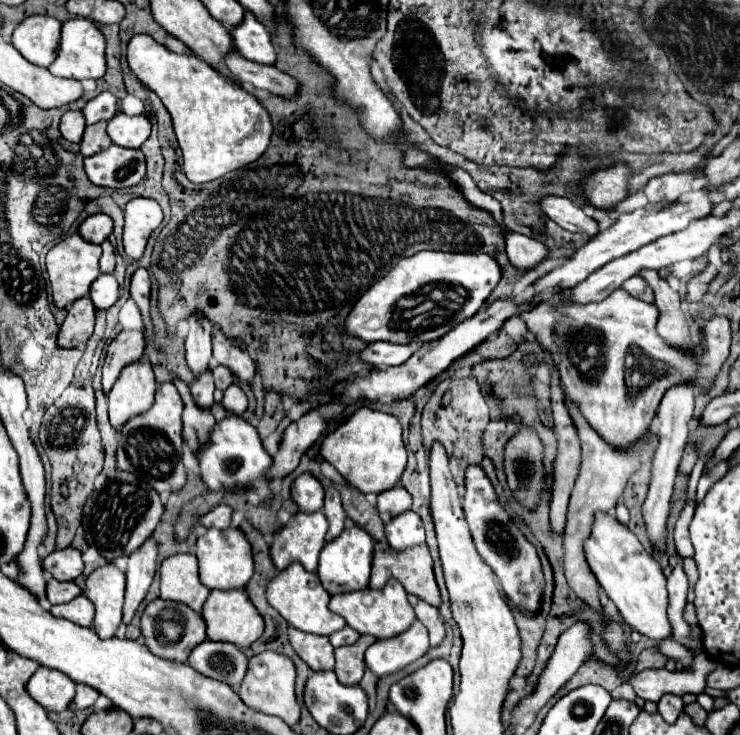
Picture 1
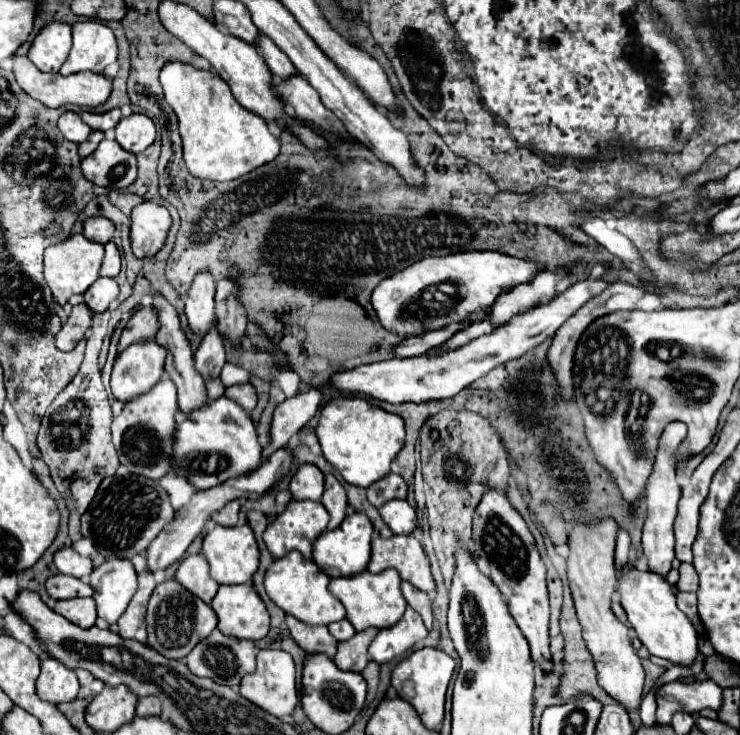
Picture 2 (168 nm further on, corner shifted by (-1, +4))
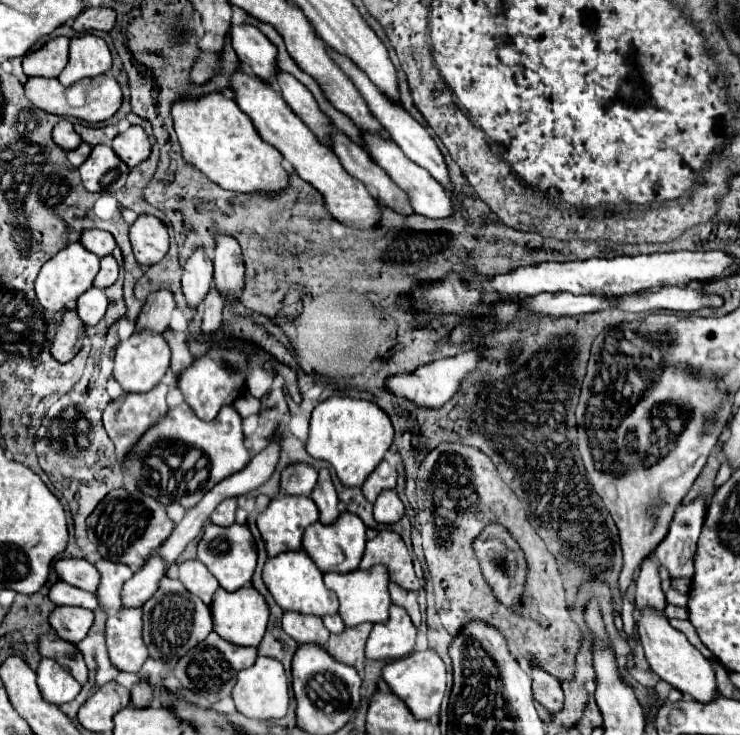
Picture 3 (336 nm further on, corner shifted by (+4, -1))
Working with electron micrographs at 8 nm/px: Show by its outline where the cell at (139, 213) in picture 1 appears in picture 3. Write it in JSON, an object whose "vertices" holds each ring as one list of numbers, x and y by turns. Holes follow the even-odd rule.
{"vertices":[[140,215,130,227,130,243,140,265,154,265,168,253,168,229,154,215]]}

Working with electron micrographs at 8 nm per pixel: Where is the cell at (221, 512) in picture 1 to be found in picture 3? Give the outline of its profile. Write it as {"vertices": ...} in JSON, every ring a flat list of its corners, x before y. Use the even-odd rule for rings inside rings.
{"vertices":[[226,499,214,509,212,523,220,527,228,527,234,523,234,513,236,513,236,499]]}

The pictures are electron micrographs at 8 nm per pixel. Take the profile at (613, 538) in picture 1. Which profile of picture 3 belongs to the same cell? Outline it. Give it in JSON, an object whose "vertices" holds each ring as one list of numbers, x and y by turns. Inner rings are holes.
{"vertices":[[646,607,640,611,640,621,638,621,638,633,640,633,640,643,646,651,646,659,652,667,652,671,666,683,670,683,674,689,678,689,682,695,692,697,698,703,710,703,718,697,718,687,716,687,716,673,712,663,694,647,688,643,688,639,676,631,666,617,658,615,654,609]]}

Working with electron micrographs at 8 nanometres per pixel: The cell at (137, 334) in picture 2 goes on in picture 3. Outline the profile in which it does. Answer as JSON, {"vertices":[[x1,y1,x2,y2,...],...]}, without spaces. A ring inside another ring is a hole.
{"vertices":[[160,289,158,293,150,293,144,303,140,317,136,321,136,329,154,329,162,333,170,325,170,315,174,311,174,295,168,289]]}

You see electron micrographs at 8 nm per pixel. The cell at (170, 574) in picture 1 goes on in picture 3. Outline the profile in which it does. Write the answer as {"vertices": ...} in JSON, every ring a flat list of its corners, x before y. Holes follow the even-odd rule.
{"vertices":[[192,559,192,561,184,561,180,563,178,567,178,579,184,583,184,587,198,595,206,605,210,605,212,601,212,595,216,593,218,589,218,581,216,577,208,571,208,567,204,563,200,563,198,559]]}

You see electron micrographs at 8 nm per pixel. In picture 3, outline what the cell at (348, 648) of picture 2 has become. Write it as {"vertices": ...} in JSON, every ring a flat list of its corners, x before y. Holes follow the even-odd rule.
{"vertices":[[362,623,358,627,344,627,344,631,338,635,330,635,328,639,330,655,346,665,356,667,362,673,366,663,364,645,370,635,370,629,372,629,370,623]]}

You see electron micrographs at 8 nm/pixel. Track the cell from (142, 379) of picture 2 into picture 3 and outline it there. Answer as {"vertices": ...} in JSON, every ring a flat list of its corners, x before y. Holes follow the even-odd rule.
{"vertices":[[150,329,134,331,134,335,128,341,122,341,116,349,114,379,122,385,122,389,126,393,144,393,160,383,160,379,166,375,168,367,170,367,170,347,168,347,164,335,154,333]]}

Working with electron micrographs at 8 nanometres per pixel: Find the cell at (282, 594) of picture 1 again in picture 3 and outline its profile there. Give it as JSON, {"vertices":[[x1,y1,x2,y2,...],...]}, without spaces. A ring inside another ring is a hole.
{"vertices":[[304,549,286,551,268,559,264,565,262,577,268,591,272,593,272,597,284,611,298,611,298,613,308,613,308,615,318,615,318,617,338,613,336,593,326,589,322,581,322,573,316,569,316,565,312,563,312,557]]}

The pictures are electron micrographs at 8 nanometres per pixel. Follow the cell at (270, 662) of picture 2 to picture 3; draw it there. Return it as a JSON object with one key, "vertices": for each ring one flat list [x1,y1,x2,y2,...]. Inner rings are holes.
{"vertices":[[258,657,256,663,248,669,242,669,238,673,238,681,232,689,232,699,236,703,236,709,250,717,250,719,280,719,288,711,290,695,288,695,288,679,284,675,284,667,280,661,274,661,270,657]]}

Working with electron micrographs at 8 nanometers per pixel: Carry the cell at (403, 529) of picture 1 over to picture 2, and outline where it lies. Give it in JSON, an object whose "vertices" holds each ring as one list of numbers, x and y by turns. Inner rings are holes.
{"vertices":[[391,500,379,512,393,534,413,534,419,528,417,512,409,506,407,500]]}

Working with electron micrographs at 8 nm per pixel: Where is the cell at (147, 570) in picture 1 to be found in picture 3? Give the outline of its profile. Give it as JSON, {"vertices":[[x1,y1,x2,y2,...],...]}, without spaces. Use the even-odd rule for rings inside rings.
{"vertices":[[120,609,106,623,106,647,112,665,124,673,138,673,148,659,142,643,142,609]]}

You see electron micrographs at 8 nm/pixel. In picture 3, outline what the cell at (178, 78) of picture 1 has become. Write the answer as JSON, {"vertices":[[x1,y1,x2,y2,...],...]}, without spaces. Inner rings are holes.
{"vertices":[[222,93,206,95,200,101,178,101,172,107,172,117,184,159,222,189,236,193,272,193,274,197,290,185,280,151,262,141,250,117]]}

